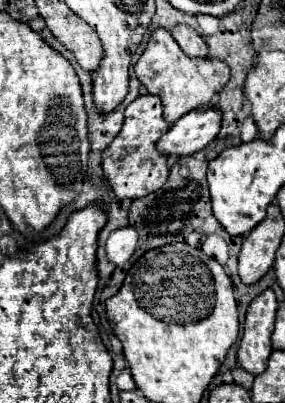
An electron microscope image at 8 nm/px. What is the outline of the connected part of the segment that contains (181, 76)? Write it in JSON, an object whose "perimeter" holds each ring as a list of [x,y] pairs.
{"perimeter":[[[156,27],[152,31],[144,53],[140,55],[138,63],[134,65],[134,71],[136,71],[136,77],[140,79],[140,83],[148,89],[148,93],[160,97],[162,109],[164,109],[164,119],[168,121],[168,125],[178,121],[188,111],[208,105],[208,101],[230,79],[230,69],[226,63],[222,63],[218,59],[186,57],[182,53],[182,49],[178,47],[178,43],[174,41],[174,37],[170,35],[170,31],[164,27]]]}

